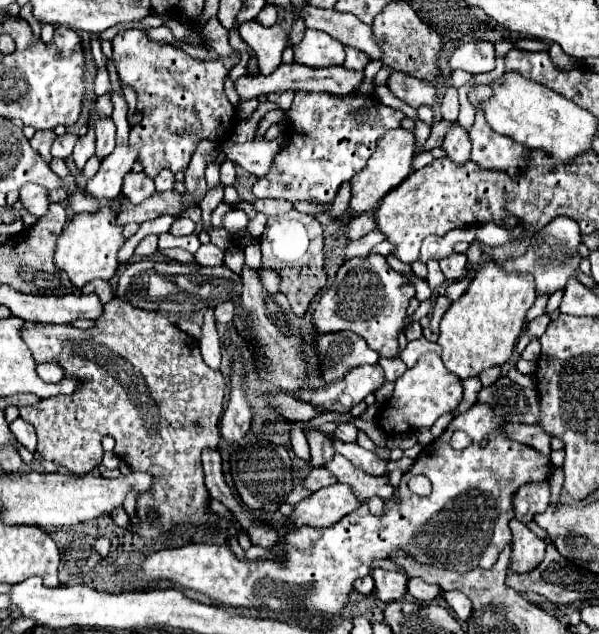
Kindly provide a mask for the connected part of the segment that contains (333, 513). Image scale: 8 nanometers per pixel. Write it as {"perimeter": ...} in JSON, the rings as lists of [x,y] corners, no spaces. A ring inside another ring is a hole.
{"perimeter":[[[336,483],[316,491],[312,497],[294,505],[294,511],[286,517],[286,523],[294,527],[330,527],[352,513],[358,505],[360,503],[358,499],[354,499],[350,487]]]}

